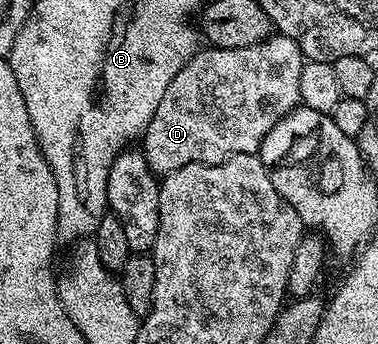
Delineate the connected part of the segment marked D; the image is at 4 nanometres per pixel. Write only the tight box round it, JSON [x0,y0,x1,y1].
[140,36,303,175]

